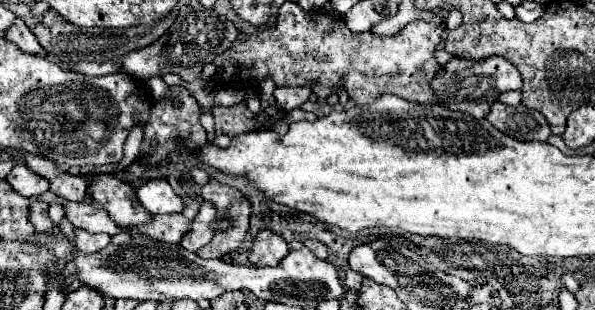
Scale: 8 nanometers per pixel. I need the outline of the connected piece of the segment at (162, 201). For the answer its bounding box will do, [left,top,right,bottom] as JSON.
[137,179,183,215]

